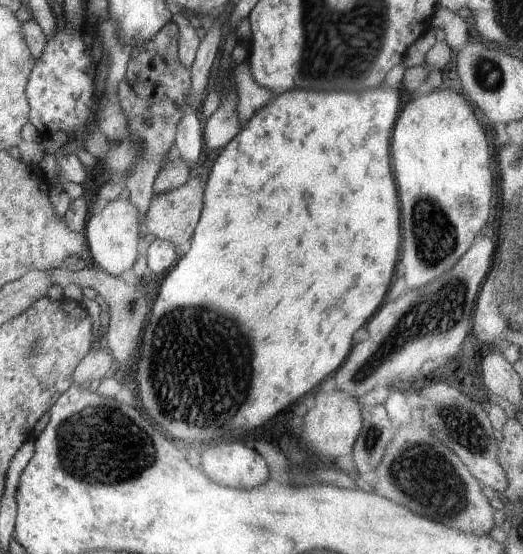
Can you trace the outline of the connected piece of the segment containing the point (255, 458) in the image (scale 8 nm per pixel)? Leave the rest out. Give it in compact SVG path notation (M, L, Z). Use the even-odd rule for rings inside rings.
M223 442L201 456L203 473L216 484L230 488L253 488L270 480L267 462L256 450Z

